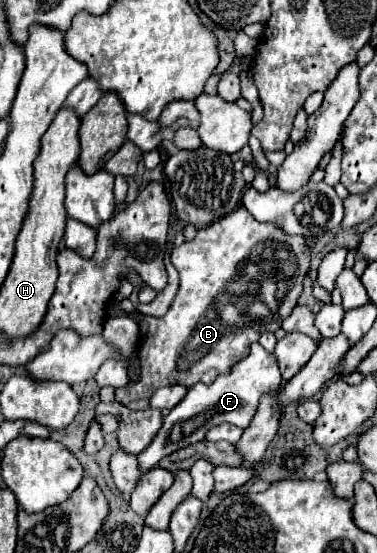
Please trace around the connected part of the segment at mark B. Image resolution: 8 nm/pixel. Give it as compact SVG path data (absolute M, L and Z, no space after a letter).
M239 206L225 218L211 222L209 226L197 230L191 242L185 242L171 252L171 264L181 276L181 288L175 296L173 306L161 318L145 316L141 322L141 342L139 342L139 380L129 382L115 390L117 402L131 408L143 410L149 406L149 396L167 384L193 386L197 382L211 384L217 376L231 372L231 368L247 356L249 340L247 334L229 326L227 316L221 316L217 306L217 294L223 286L239 272L243 262L251 256L253 248L265 242L283 244L295 258L295 270L291 284L301 284L309 270L311 250L301 236L289 236L275 224L261 224L253 220L247 208Z

